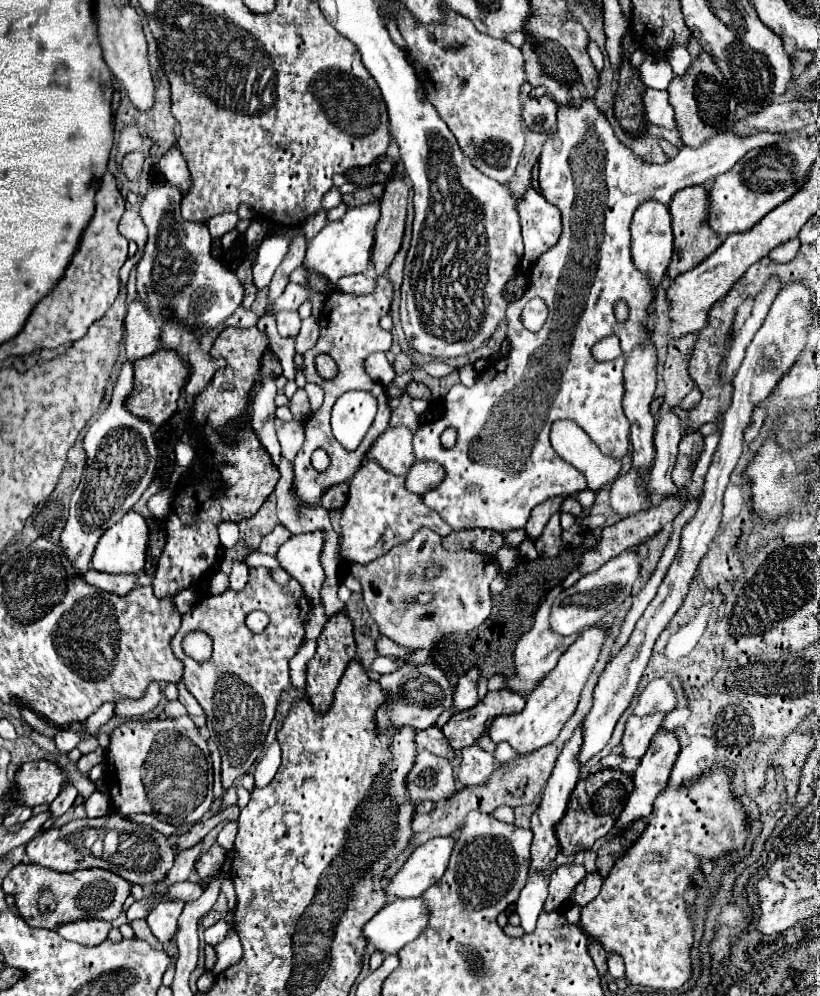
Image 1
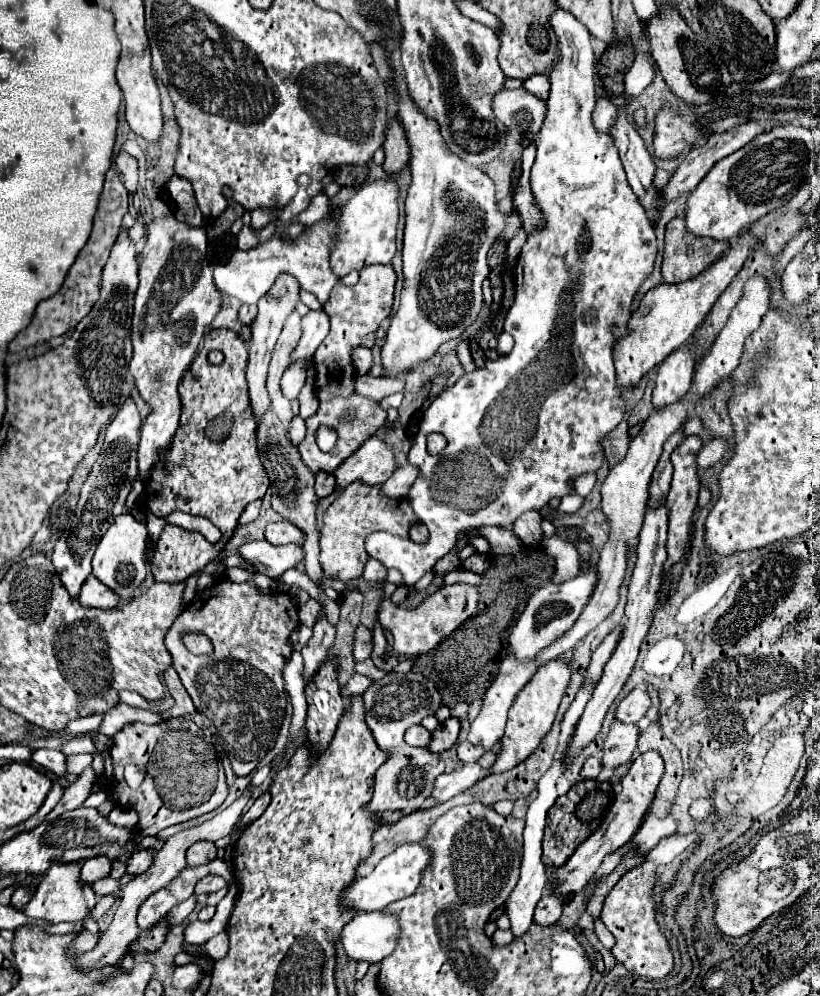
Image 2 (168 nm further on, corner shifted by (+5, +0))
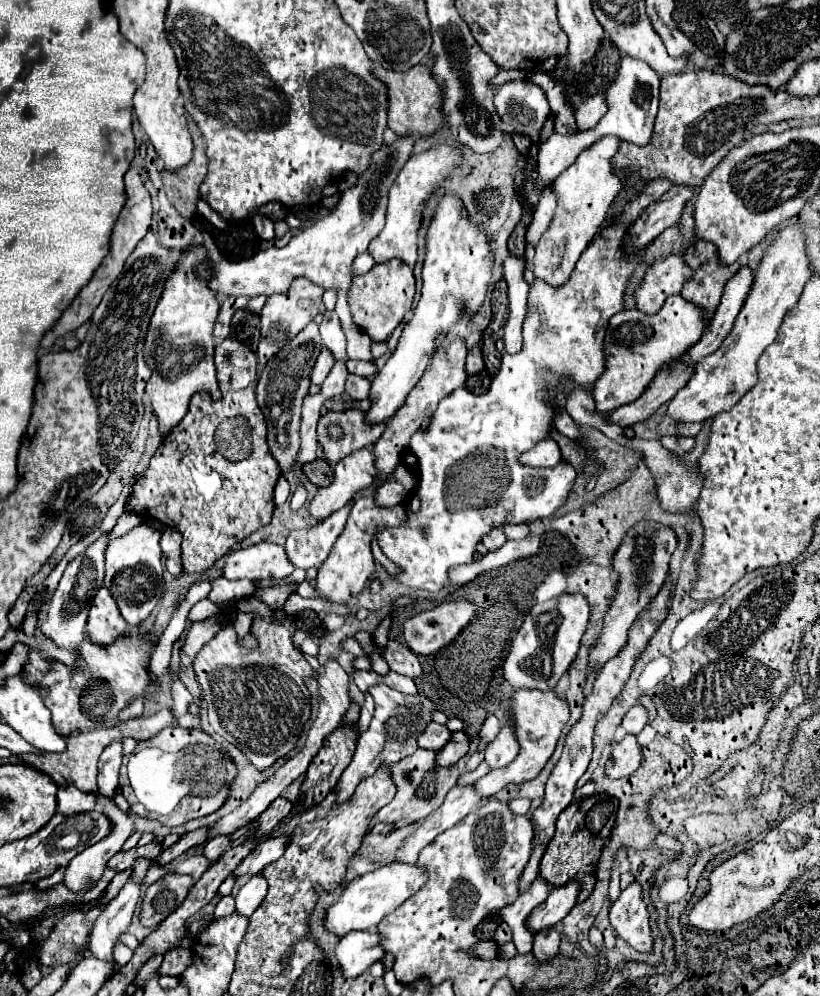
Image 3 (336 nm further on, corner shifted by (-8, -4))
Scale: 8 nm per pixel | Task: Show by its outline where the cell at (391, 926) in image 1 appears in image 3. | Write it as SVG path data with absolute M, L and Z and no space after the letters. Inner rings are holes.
M354 930L342 936L336 946L336 958L342 966L346 978L356 978L364 974L374 962L380 962L386 954L382 948L380 932Z

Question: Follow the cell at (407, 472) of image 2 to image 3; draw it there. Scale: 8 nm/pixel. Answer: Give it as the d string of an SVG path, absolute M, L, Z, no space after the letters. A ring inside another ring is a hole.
M388 478L386 482L382 482L376 488L376 500L380 506L398 506L408 496L410 496L410 492L402 486L402 482L398 482L394 478Z

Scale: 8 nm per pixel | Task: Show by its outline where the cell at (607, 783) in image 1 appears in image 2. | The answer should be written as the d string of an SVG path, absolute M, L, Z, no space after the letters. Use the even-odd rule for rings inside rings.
M581 780L577 782L565 796L559 796L557 802L547 812L547 826L543 834L543 864L545 866L561 866L569 860L575 848L587 840L605 820L607 810L615 800L615 790L609 782L597 780Z

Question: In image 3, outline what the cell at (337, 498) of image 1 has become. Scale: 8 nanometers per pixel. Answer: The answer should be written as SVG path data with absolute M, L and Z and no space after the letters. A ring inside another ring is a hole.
M314 460L310 464L304 464L304 474L308 476L310 482L318 484L320 488L332 484L332 478L334 478L334 472L326 460Z

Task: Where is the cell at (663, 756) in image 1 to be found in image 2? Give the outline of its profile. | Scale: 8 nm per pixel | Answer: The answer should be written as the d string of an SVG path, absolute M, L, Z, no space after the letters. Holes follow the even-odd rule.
M651 750L651 752L641 754L639 758L633 760L631 770L621 780L621 792L617 794L617 798L615 798L609 814L603 820L603 824L573 852L573 856L563 866L559 866L553 872L553 876L549 880L549 888L555 894L567 896L567 894L573 894L573 892L581 892L589 884L589 880L595 876L595 872L597 872L603 856L609 854L609 852L615 852L617 848L625 846L633 838L633 834L641 826L645 810L651 804L651 798L655 796L655 790L657 790L657 784L659 784L661 776L663 776L663 760L661 760L661 756L657 752Z

